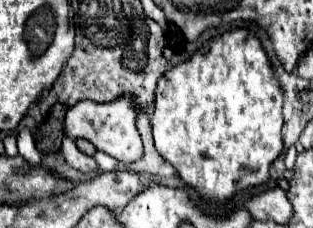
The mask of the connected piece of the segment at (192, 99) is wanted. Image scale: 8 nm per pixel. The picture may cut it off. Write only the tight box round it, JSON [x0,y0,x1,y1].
[152,30,282,208]

